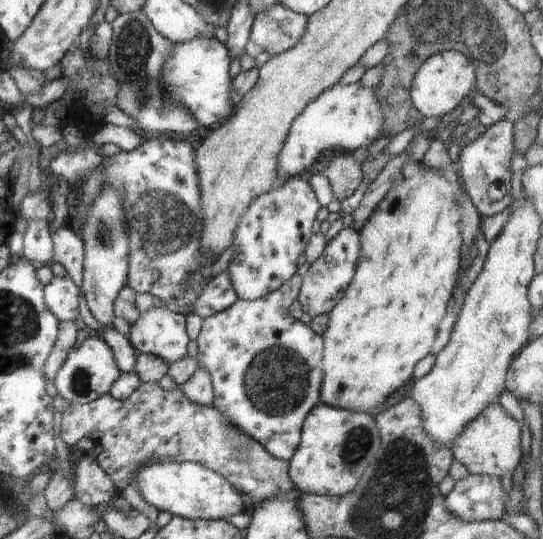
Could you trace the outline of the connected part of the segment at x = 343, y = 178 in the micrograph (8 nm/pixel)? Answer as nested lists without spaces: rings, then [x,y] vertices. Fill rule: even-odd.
[[[350,153],[332,158],[324,174],[331,184],[333,195],[339,201],[348,198],[363,181],[361,165]]]

